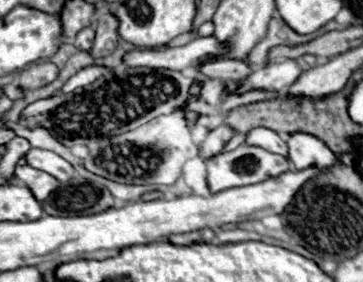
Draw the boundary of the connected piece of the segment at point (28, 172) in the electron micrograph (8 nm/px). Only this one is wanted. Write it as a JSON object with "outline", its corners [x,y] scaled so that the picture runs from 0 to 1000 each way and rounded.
{"outline":[[[61,582],[61,589],[44,589],[44,631],[72,652],[88,688],[116,716],[132,702],[132,688],[143,688],[143,674],[154,674],[154,660],[165,652],[149,624],[116,610],[116,603],[99,603],[77,582]]]}

